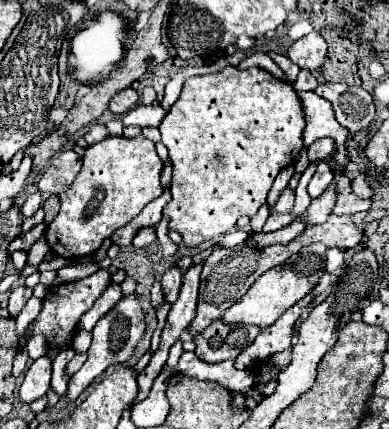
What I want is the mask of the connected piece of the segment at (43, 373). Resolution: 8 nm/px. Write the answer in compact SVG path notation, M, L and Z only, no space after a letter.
M45 355L45 357L35 359L33 365L29 367L19 389L21 403L31 403L43 397L49 389L49 381L51 381L51 359Z

